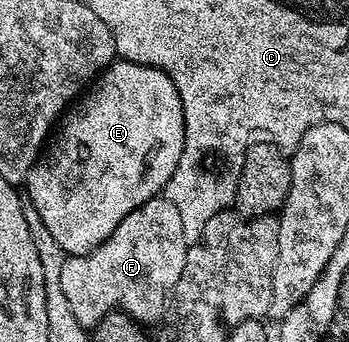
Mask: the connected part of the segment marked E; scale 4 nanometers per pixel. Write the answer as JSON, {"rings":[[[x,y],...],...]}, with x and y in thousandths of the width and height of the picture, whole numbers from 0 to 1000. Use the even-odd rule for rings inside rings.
{"rings":[[[330,175],[186,325],[80,503],[69,567],[103,596],[115,643],[192,749],[249,743],[332,678],[367,620],[473,558],[504,480],[516,480],[516,444],[527,444],[527,316],[504,246],[444,193]]]}

